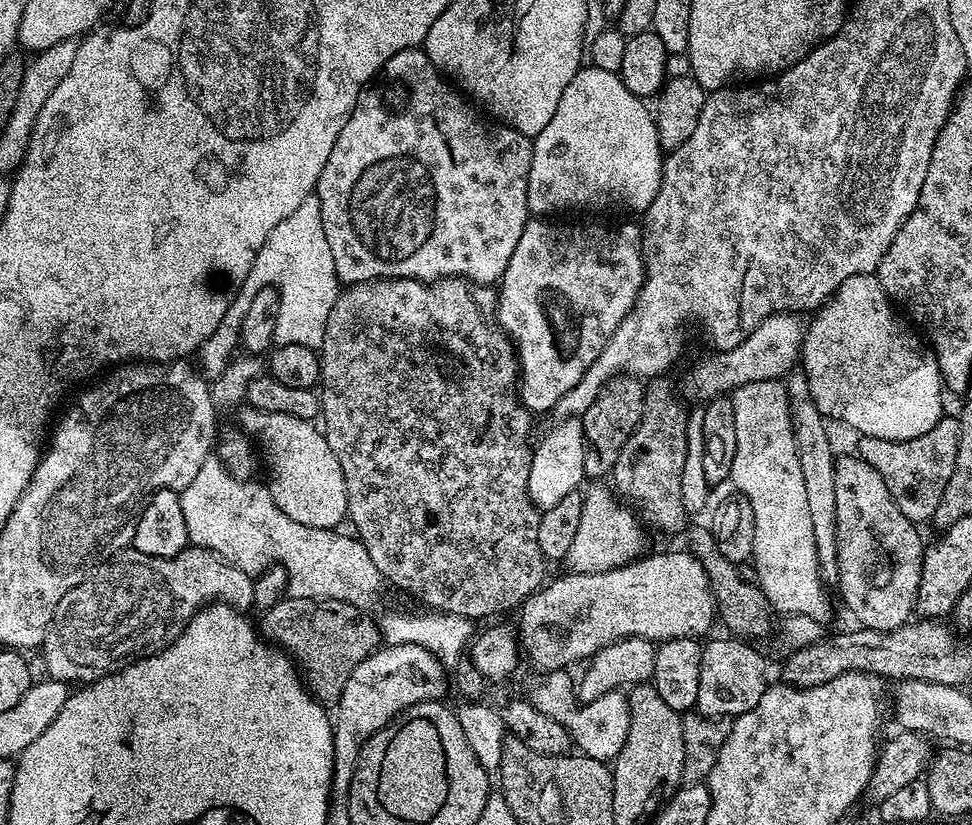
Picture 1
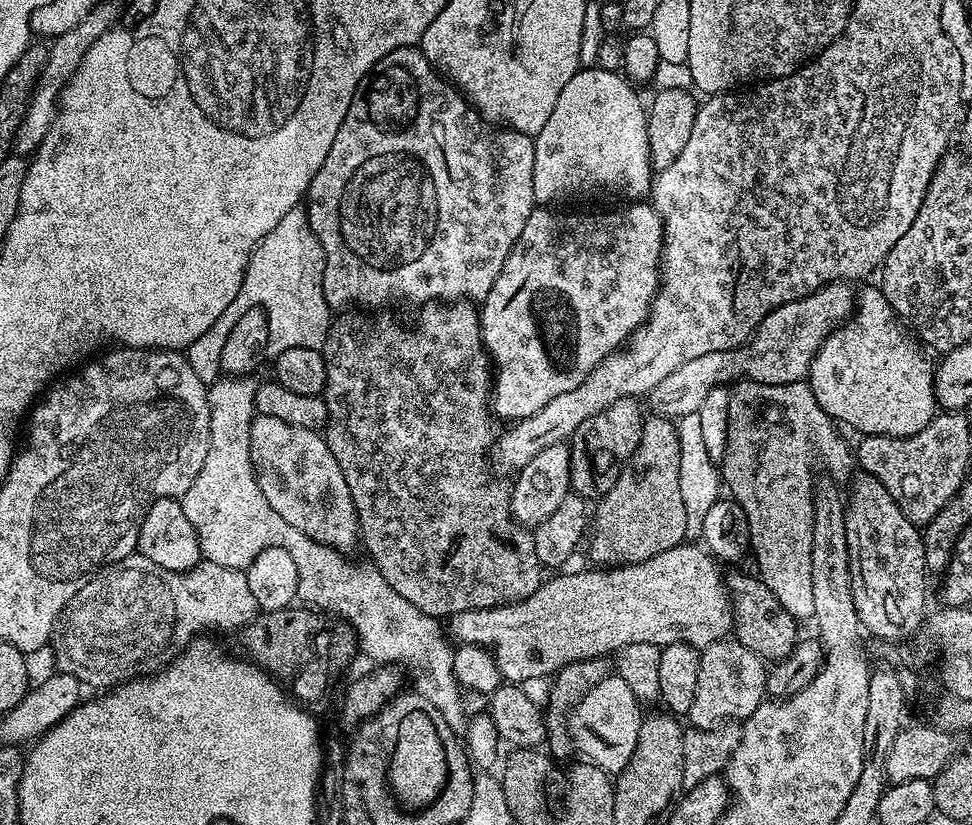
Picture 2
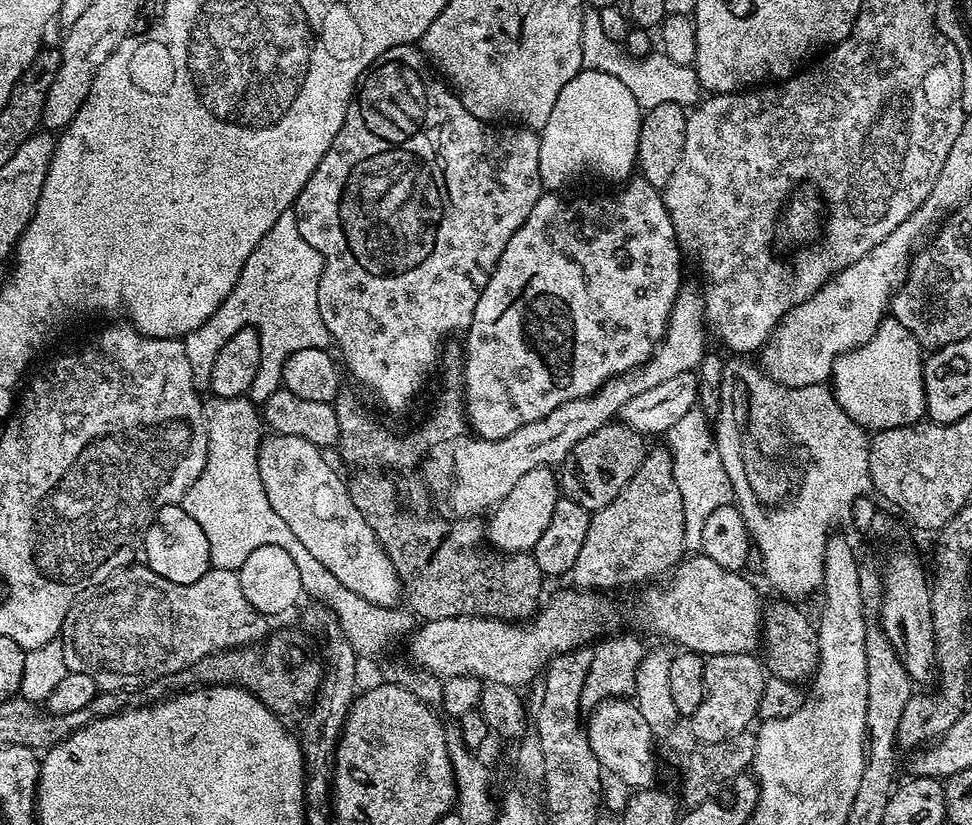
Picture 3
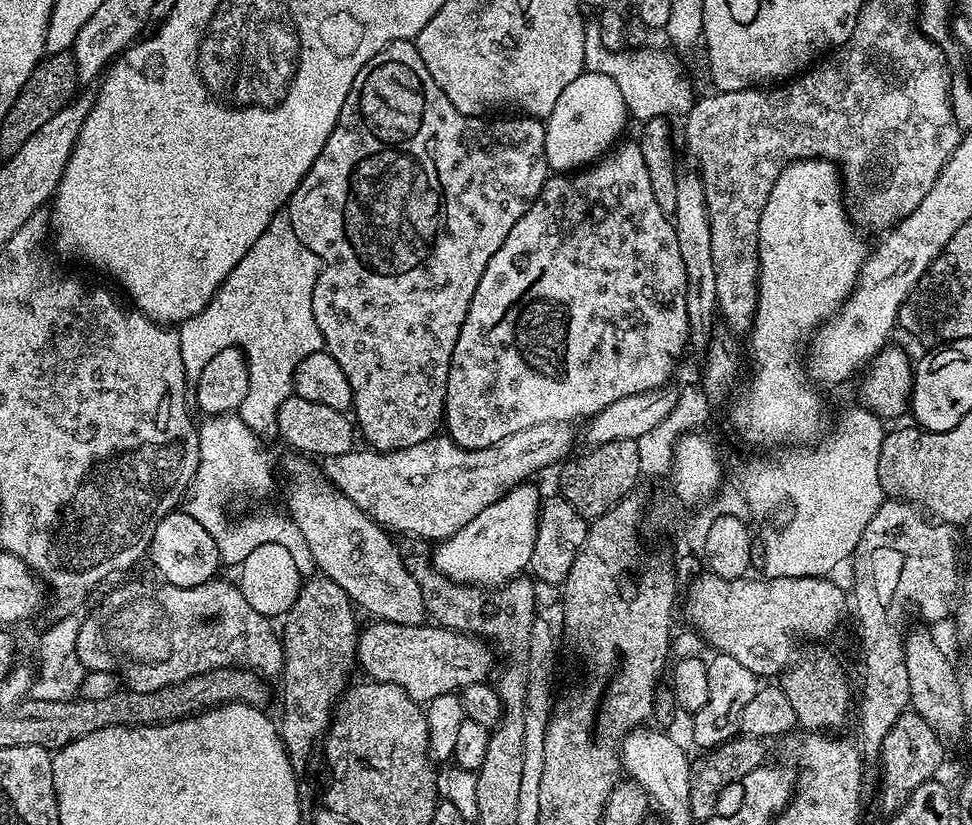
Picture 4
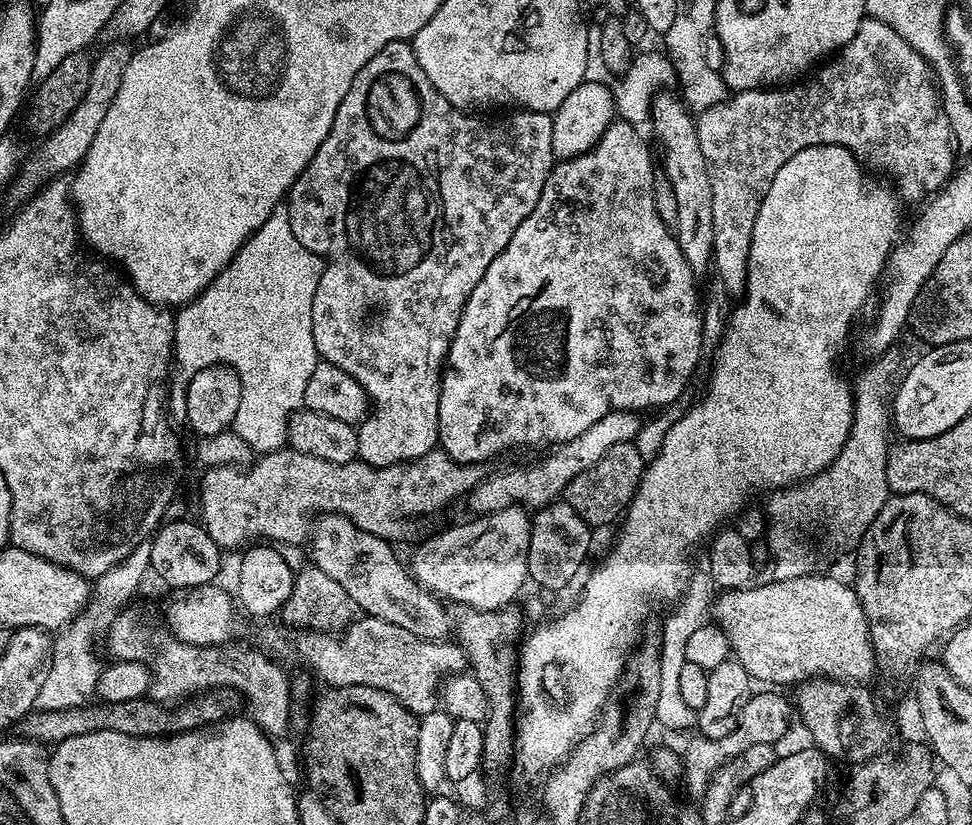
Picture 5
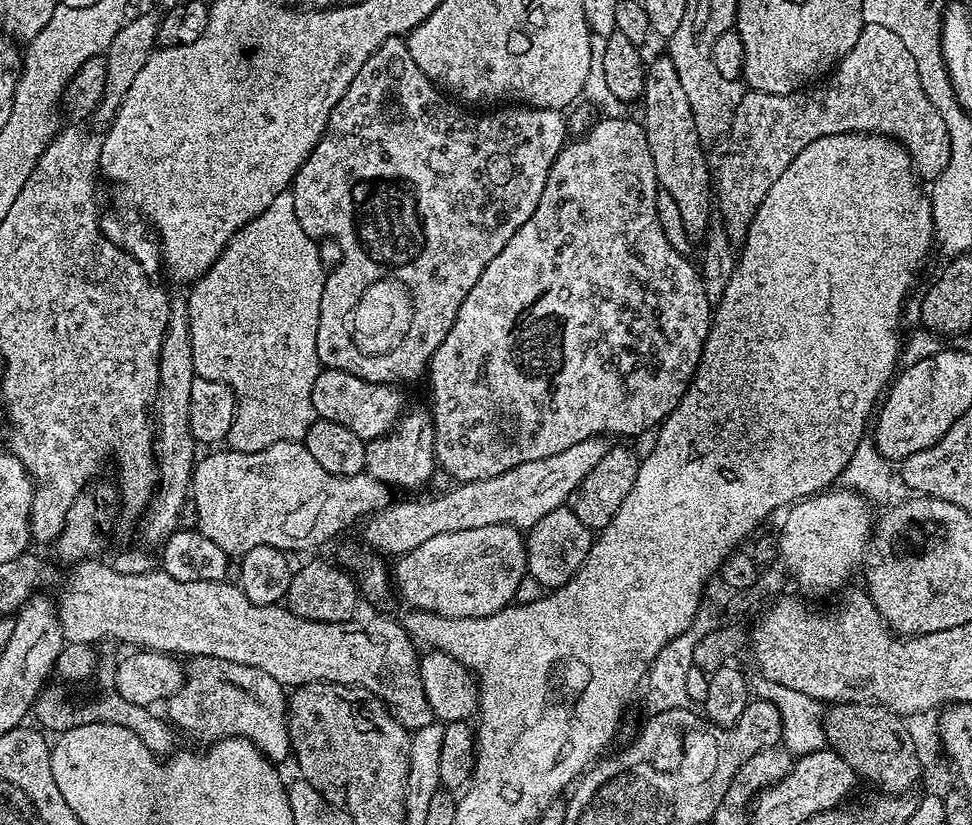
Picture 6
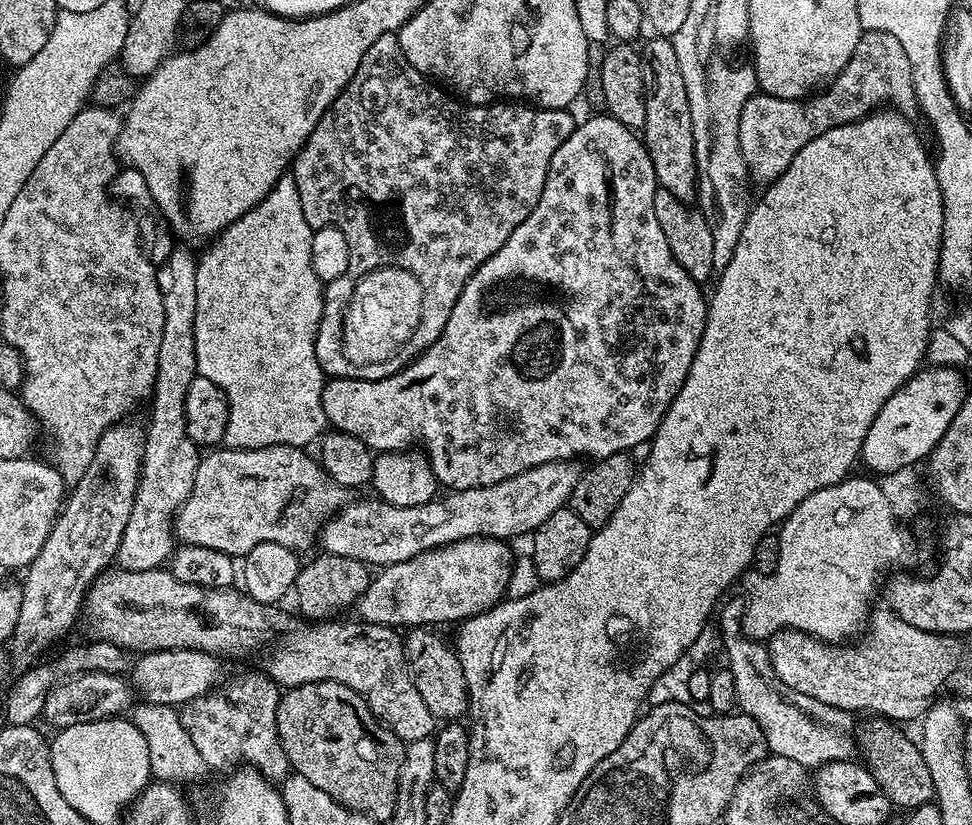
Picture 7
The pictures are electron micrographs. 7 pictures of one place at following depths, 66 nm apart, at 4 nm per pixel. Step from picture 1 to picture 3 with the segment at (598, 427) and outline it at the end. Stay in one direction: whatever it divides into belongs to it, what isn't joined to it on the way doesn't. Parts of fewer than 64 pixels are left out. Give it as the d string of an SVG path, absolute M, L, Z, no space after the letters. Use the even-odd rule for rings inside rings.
M623 422L603 424L601 428L594 430L594 434L586 434L586 438L582 438L582 442L574 442L574 450L570 450L568 457L558 466L558 487L567 499L578 502L578 506L582 506L588 513L602 510L602 506L610 506L610 502L614 502L614 498L618 498L622 486L626 486L626 482L630 482L630 478L634 478L638 466L642 466L645 451L644 433L626 426Z

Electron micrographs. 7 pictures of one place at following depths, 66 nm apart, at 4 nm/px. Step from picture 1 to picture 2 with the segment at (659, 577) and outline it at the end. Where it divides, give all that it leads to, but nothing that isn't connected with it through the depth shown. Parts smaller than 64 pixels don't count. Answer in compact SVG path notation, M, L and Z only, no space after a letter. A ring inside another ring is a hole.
M685 542L670 550L662 550L662 554L656 554L646 562L592 570L596 572L565 571L553 575L556 576L553 580L545 579L534 594L516 604L459 612L451 617L450 636L461 645L472 644L476 648L488 649L496 659L501 677L507 683L521 686L527 685L527 680L540 680L543 676L551 678L567 664L579 660L611 657L632 643L689 644L703 650L733 631L732 598L728 595L725 573L720 573L719 567L716 557L707 548L696 542Z

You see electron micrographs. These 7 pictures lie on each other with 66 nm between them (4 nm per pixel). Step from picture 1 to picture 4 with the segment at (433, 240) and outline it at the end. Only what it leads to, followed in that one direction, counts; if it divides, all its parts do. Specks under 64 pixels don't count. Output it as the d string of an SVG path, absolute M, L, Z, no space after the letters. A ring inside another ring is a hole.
M395 40L390 46L386 46L378 54L374 54L374 58L370 58L370 62L366 62L366 66L362 66L362 70L358 70L358 78L354 78L354 86L350 86L350 94L346 94L346 102L342 102L342 110L338 114L338 122L334 126L334 130L330 134L330 138L326 138L326 146L322 146L322 154L318 154L318 158L314 158L314 166L310 166L310 170L302 178L302 182L294 190L294 194L288 200L286 205L286 215L289 222L294 226L294 234L298 234L298 238L313 252L315 256L320 258L323 265L320 269L320 277L314 286L314 320L318 322L318 330L322 330L322 338L326 351L334 358L334 362L338 362L338 366L342 366L342 374L346 374L346 378L352 387L352 408L354 409L354 424L358 429L362 440L365 440L369 449L378 452L397 452L403 448L410 446L418 446L420 442L426 442L431 436L437 435L439 426L445 419L444 415L444 399L448 397L448 375L450 374L450 366L452 365L452 351L458 342L458 334L462 330L462 322L466 322L466 314L470 310L470 302L474 298L474 290L478 290L478 282L482 282L482 274L486 270L486 266L490 262L490 258L494 258L494 254L498 254L498 250L506 242L506 238L510 234L510 230L514 230L514 226L522 218L522 214L526 214L526 210L530 210L530 206L538 198L538 194L542 190L542 186L548 181L550 169L546 162L546 130L544 124L536 118L508 118L512 120L496 120L500 118L481 118L478 116L467 116L458 110L454 110L454 102L450 102L450 98L446 98L446 94L442 94L442 90L438 86L438 82L434 82L434 78L430 78L430 70L426 70L426 62L422 62L422 58L418 54L415 43L411 40ZM420 260L426 260L426 272L430 274L430 282L434 282L434 292L430 288L428 300L422 298L422 302L418 300L418 308L406 308L400 306L404 304L404 294L406 288L404 284L400 286L396 276L388 278L388 274L394 274L394 264L400 270L408 270L410 266L418 264Z

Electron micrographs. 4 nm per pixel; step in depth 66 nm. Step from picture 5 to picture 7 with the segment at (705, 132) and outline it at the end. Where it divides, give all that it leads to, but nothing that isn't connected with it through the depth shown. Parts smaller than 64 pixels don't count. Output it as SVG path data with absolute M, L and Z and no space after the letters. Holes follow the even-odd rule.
M864 32L850 62L846 62L835 80L819 94L802 100L757 94L745 102L738 122L738 142L749 177L753 181L756 179L760 186L771 184L784 173L786 166L790 166L794 154L798 154L806 142L818 138L818 134L826 134L826 130L860 120L885 106L909 118L917 115L910 58L906 58L902 45L890 34Z

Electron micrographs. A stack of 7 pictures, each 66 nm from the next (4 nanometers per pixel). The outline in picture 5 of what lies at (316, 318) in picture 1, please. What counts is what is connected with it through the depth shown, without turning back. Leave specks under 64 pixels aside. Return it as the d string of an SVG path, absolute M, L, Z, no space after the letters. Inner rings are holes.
M282 202L270 214L270 218L266 218L266 222L262 222L262 226L258 231L242 245L238 250L238 254L234 254L232 261L220 271L216 276L216 280L210 286L206 286L206 290L200 293L196 299L183 305L175 313L174 338L176 342L174 345L174 360L178 368L180 364L185 377L206 370L215 364L226 364L238 374L238 378L242 382L242 402L238 402L238 414L234 418L232 428L238 434L238 438L242 438L242 442L246 442L246 446L253 453L276 452L279 448L285 447L288 444L288 423L290 418L304 407L306 382L310 382L310 374L314 374L314 366L318 363L316 347L314 346L314 330L312 329L312 307L314 306L314 290L318 290L318 282L324 273L324 265L325 261L321 257L315 256L310 250L306 250L306 246L302 246L302 242L298 238L294 238L294 230L290 226L288 205Z

